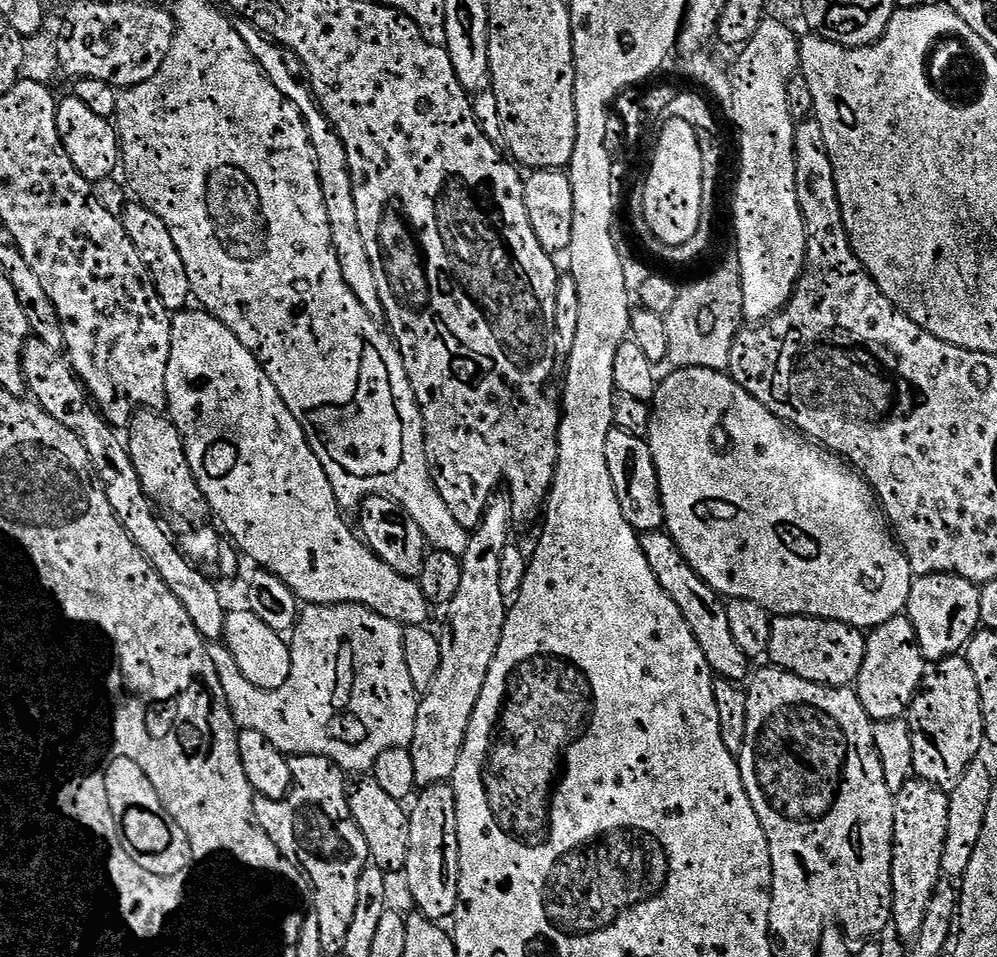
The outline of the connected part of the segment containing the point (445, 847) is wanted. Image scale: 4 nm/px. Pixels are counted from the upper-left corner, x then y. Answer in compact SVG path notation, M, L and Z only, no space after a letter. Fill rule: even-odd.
M451 783L429 784L415 797L416 805L410 808L408 829L410 830L410 846L408 857L404 863L403 875L408 875L408 892L417 904L419 915L428 920L444 922L456 911L456 903L460 897L460 847L458 846L458 810L456 795Z

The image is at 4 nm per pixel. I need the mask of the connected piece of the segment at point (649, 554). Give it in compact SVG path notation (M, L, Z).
M667 531L646 532L640 536L642 554L646 554L646 562L650 562L650 570L660 579L660 585L670 594L670 598L682 610L698 646L702 646L702 654L706 654L706 662L712 667L717 677L725 680L744 682L750 676L750 657L738 650L738 642L734 642L734 634L730 634L730 618L725 601L720 593L714 591L705 580L686 562L686 558L668 535Z

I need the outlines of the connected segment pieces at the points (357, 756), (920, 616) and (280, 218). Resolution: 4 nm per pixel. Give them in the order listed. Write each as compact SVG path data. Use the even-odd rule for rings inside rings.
M310 604L301 611L290 633L292 669L290 678L286 678L278 690L252 690L249 696L244 696L246 681L238 663L238 654L220 646L216 648L216 657L222 682L226 682L226 694L230 694L230 702L234 702L241 729L253 728L260 734L266 734L266 738L270 738L270 742L274 742L274 746L289 757L328 756L345 773L364 774L371 769L382 750L408 748L416 733L421 697L414 682L410 682L410 670L406 670L403 641L404 628L401 625L390 618L382 618L374 610L368 614L368 608L360 604ZM312 648L320 648L320 656L324 660L312 660ZM342 716L348 720L348 740L344 742L344 748L336 748L332 742L328 742L326 734L330 730L326 730L326 726L334 724L336 718Z
M947 572L917 576L912 582L906 615L914 626L916 641L925 661L945 660L947 656L963 653L981 627L980 588L966 578L949 576Z
M184 4L174 12L174 31L172 40L168 43L168 49L158 62L158 66L141 80L133 80L130 84L119 85L114 92L114 119L116 122L116 133L120 135L120 160L122 168L124 164L123 179L128 179L127 187L133 188L139 199L146 201L150 206L156 208L156 215L166 218L170 230L174 234L174 242L178 242L178 250L182 254L182 262L188 278L188 292L191 293L205 308L218 314L231 326L242 338L242 346L258 358L258 362L264 367L264 372L274 382L282 402L288 400L330 400L320 406L312 406L308 413L302 417L302 423L307 429L308 439L312 446L320 446L320 450L314 450L318 454L318 460L326 470L326 474L332 483L332 489L336 495L336 501L341 509L359 509L360 503L368 496L393 496L397 502L418 522L418 526L424 531L424 539L433 549L441 552L449 552L458 557L463 557L468 545L469 529L464 528L450 514L450 506L442 502L426 458L424 449L424 423L420 407L416 401L414 390L410 386L410 378L404 369L404 360L400 357L400 350L395 340L383 327L376 325L376 320L364 309L364 304L352 293L349 277L345 276L339 256L336 254L336 246L332 242L332 231L330 230L330 218L326 214L326 202L322 196L320 175L316 169L316 156L312 153L312 143L308 137L308 131L304 120L300 117L300 111L292 105L287 98L270 82L268 75L260 69L258 62L250 54L246 42L242 42L231 29L217 20L212 14ZM332 400L354 400L354 406L342 406L332 408ZM368 438L374 438L374 444L380 444L380 438L386 438L390 446L396 446L394 450L358 450L364 448ZM344 442L348 442L350 450L346 450L344 456Z

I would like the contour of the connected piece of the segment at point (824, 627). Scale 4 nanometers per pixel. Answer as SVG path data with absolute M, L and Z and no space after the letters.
M777 615L772 622L767 659L775 667L785 668L798 678L806 678L815 684L826 684L829 688L843 688L851 685L862 670L866 654L866 636L861 629L851 628L837 620L821 620L818 616L782 616Z

